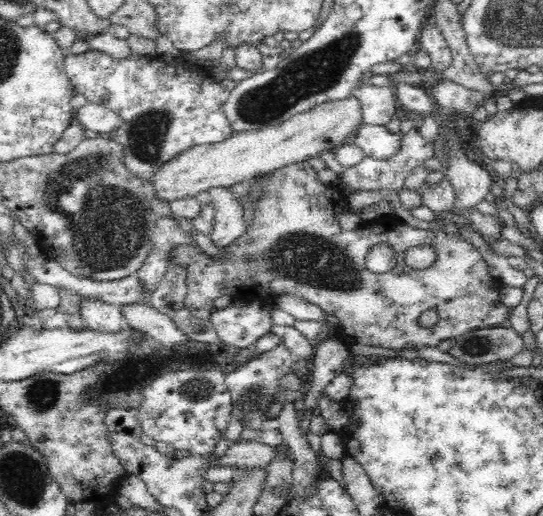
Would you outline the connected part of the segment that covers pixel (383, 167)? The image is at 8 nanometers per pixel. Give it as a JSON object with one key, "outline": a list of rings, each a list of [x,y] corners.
{"outline":[[[403,138],[401,140],[401,148],[395,156],[391,156],[389,160],[376,160],[375,158],[366,157],[359,164],[343,171],[343,184],[339,186],[344,194],[347,195],[359,190],[393,190],[397,192],[404,186],[406,178],[411,174],[414,168],[422,166],[425,161],[437,156],[437,148],[432,144],[425,144],[425,140],[421,138]]]}

